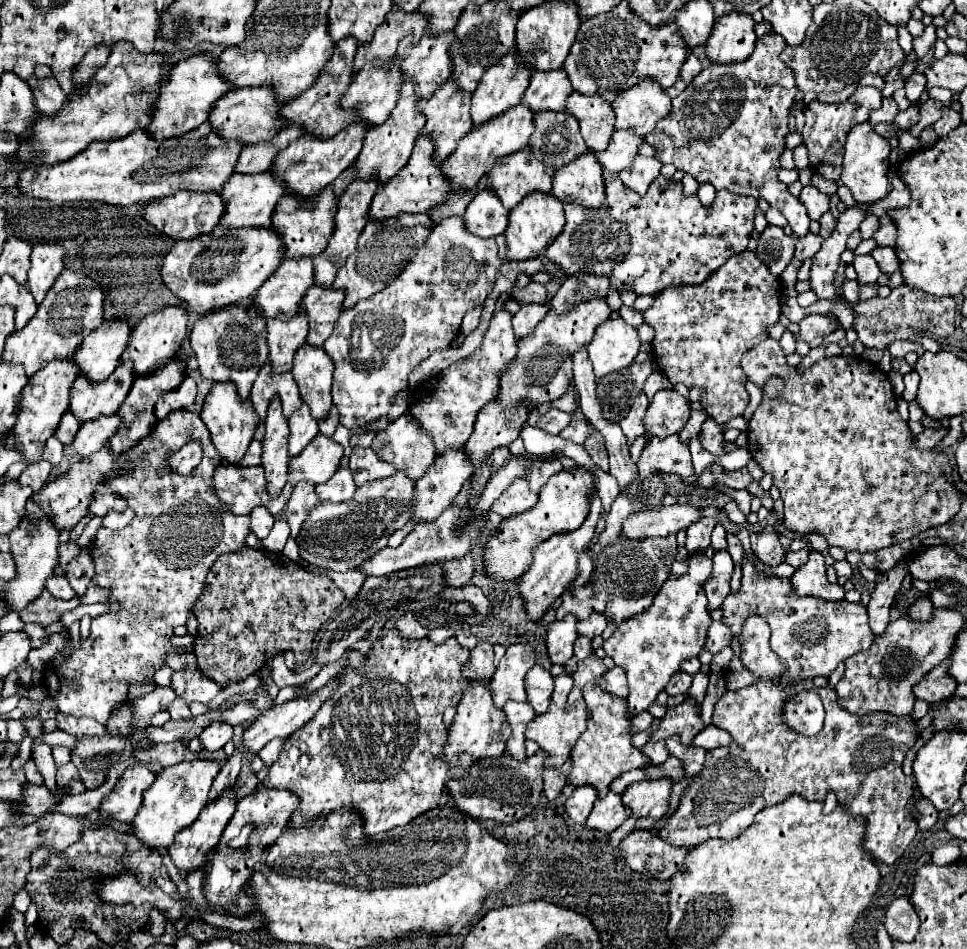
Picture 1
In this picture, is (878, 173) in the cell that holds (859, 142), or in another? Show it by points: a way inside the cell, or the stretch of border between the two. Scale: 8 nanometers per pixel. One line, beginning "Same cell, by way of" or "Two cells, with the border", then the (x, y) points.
Same cell, by way of (865, 159)

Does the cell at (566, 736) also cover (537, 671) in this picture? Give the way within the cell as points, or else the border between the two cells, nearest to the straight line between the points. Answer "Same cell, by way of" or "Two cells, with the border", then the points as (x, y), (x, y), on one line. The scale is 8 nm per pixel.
Two cells, with the border (537, 715), (543, 715), (548, 711), (552, 693), (554, 692), (555, 677)

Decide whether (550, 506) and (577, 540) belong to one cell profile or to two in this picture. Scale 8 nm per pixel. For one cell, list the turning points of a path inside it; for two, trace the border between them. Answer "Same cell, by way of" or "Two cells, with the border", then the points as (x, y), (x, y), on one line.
Two cells, with the border (543, 542), (559, 532), (575, 531), (575, 528), (582, 525), (583, 520), (587, 517), (587, 508)

